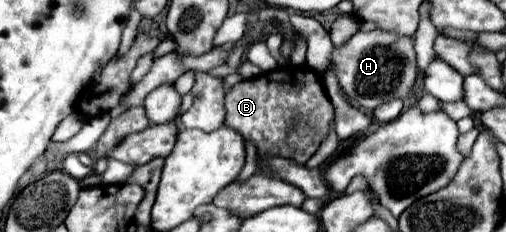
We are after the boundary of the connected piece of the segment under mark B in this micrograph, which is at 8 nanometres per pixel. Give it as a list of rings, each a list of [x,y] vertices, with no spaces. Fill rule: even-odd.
[[[284,64],[264,72],[262,76],[256,76],[254,80],[242,80],[228,90],[224,104],[224,126],[234,128],[246,142],[256,146],[256,172],[264,176],[276,174],[262,164],[262,156],[282,156],[298,164],[306,164],[306,160],[328,136],[330,122],[334,120],[334,106],[326,96],[322,78],[310,66]]]

